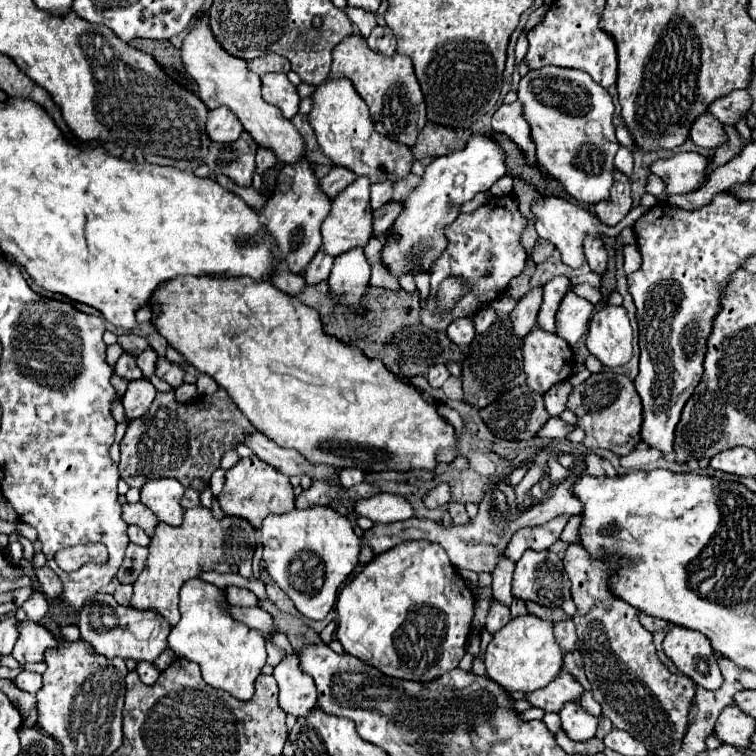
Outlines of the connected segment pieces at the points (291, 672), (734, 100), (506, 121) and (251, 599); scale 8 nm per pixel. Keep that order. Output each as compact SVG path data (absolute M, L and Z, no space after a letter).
M284 653L284 659L274 667L274 679L280 687L280 707L294 717L304 717L316 707L318 691L310 675L300 669L298 653Z
M732 91L730 95L718 97L708 105L708 111L726 125L734 125L740 115L746 115L750 109L752 99L748 97L746 91Z
M514 101L510 105L502 105L494 115L492 115L492 129L496 133L508 135L528 157L528 163L536 163L534 155L534 145L528 137L528 123L522 119L522 105L520 101Z
M228 587L226 597L230 605L240 605L240 607L254 607L258 603L258 597L252 591L242 589L242 587Z

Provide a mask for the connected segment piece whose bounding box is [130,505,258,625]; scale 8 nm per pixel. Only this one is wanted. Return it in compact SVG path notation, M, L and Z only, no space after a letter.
M204 505L186 509L182 525L156 525L154 537L148 545L146 565L134 581L134 595L130 605L134 609L156 609L170 621L170 625L176 625L180 619L178 593L188 579L198 577L200 571L238 573L242 577L252 577L252 557L256 547L258 529L252 527L246 519L232 515L216 519Z

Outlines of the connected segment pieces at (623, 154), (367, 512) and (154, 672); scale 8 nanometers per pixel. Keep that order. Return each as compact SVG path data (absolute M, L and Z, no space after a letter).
M620 147L618 153L616 153L616 159L614 159L614 165L616 165L616 169L620 169L622 173L626 173L630 177L630 173L632 173L632 153L626 147Z
M378 493L370 499L360 499L354 509L374 523L396 523L414 517L412 505L404 497L392 493Z
M140 661L138 667L136 667L140 679L146 683L146 685L154 685L158 675L160 675L160 669L154 665L154 663L148 663L148 661Z

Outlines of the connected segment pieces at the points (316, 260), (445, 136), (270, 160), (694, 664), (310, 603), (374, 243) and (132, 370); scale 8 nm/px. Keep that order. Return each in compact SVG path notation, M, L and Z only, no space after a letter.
M320 249L320 251L316 253L316 257L312 257L312 261L310 261L308 267L306 267L306 275L304 275L306 283L308 283L308 285L316 285L316 283L320 283L322 279L328 279L330 269L332 269L332 263L334 263L332 255L328 255L324 249Z
M426 123L426 127L420 131L418 143L412 147L412 153L416 159L424 159L428 155L446 155L449 151L463 149L465 145L452 127Z
M264 147L258 149L256 165L258 165L258 171L260 171L260 173L268 171L270 167L274 167L274 165L276 165L276 155L274 155L274 151L268 151L268 149L264 149Z
M672 625L662 647L674 665L696 685L704 685L706 689L718 689L722 685L712 645L702 633Z
M330 505L292 509L284 515L270 513L260 527L260 537L264 545L262 559L272 581L286 591L304 617L324 619L334 607L336 593L354 571L360 555L358 537L348 517Z
M372 237L372 241L364 247L364 255L366 255L368 259L376 259L376 257L380 257L382 249L384 249L384 243L382 243L378 237Z
M122 353L122 357L118 359L118 363L114 365L114 373L132 381L132 379L140 379L142 371L136 365L136 357L132 353Z

